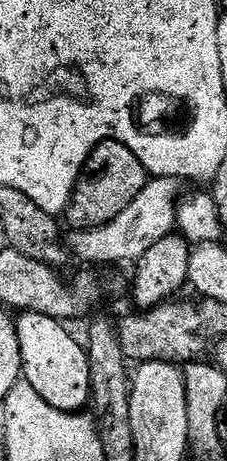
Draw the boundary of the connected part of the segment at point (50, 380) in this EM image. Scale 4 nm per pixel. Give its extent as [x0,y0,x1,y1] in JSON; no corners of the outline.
[16,312,91,412]

